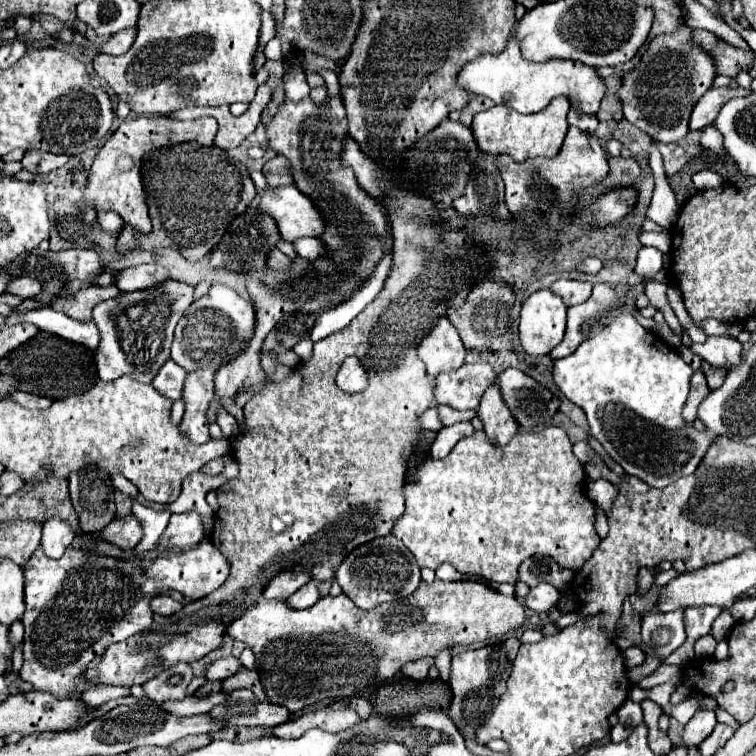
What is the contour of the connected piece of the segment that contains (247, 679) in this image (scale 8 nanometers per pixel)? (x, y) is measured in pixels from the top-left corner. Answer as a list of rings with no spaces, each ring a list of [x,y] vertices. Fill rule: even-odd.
[[[239,668],[237,674],[229,676],[223,680],[223,690],[231,692],[231,690],[239,690],[239,688],[249,688],[259,700],[267,700],[267,696],[263,694],[259,676],[255,670],[247,670],[247,668]]]

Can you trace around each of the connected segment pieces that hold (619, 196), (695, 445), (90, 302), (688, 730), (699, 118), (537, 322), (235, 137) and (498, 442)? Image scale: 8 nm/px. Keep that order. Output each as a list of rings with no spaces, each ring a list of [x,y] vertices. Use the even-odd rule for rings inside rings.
[[[617,188],[605,196],[601,196],[595,204],[593,204],[593,212],[599,218],[601,226],[613,224],[617,220],[621,220],[623,216],[627,216],[635,204],[637,204],[637,196],[639,192],[635,188]]]
[[[629,314],[615,318],[595,338],[583,342],[573,354],[553,362],[555,384],[571,402],[585,410],[593,438],[601,442],[605,452],[615,462],[619,462],[627,474],[637,476],[655,488],[665,488],[681,476],[693,474],[711,446],[711,440],[715,440],[715,436],[707,430],[701,434],[693,428],[687,428],[685,420],[681,418],[681,408],[689,394],[691,376],[693,368],[683,362],[681,356],[655,332],[645,330]]]
[[[91,286],[91,290],[81,290],[81,294],[75,294],[75,298],[57,298],[53,300],[53,308],[67,314],[73,320],[89,322],[91,312],[99,302],[105,302],[109,298],[117,298],[121,292],[115,290],[115,286],[103,288],[103,286]]]
[[[697,710],[697,714],[689,720],[689,724],[683,730],[683,744],[685,746],[699,746],[715,728],[715,712],[709,710]]]
[[[711,88],[711,90],[707,90],[707,94],[703,94],[699,98],[699,102],[695,104],[695,108],[693,108],[689,128],[701,132],[703,128],[707,128],[707,126],[711,126],[715,122],[715,118],[719,114],[719,110],[723,108],[723,104],[727,104],[731,98],[747,96],[747,94],[751,94],[751,92],[745,90],[745,88],[739,88],[739,90]]]
[[[551,290],[533,292],[521,308],[519,340],[527,354],[545,356],[561,340],[565,332],[567,306]]]
[[[267,84],[257,88],[257,96],[251,102],[249,110],[241,116],[233,116],[229,112],[229,106],[217,106],[217,108],[185,108],[179,112],[169,114],[171,118],[201,118],[201,116],[215,116],[219,122],[219,132],[217,132],[217,146],[221,150],[229,150],[229,148],[237,148],[259,124],[261,112],[267,106],[267,102],[271,100],[271,88]]]
[[[493,384],[487,388],[477,408],[477,416],[483,422],[483,432],[487,434],[489,442],[495,446],[505,446],[519,430],[515,418],[501,400],[503,398],[499,394],[499,388]]]

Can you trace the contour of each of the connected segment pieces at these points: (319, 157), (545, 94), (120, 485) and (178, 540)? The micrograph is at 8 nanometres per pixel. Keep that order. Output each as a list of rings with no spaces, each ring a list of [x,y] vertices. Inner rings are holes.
[[[305,98],[301,102],[283,100],[277,108],[277,114],[267,124],[269,146],[277,154],[283,154],[291,160],[295,186],[303,194],[307,194],[327,218],[327,228],[321,236],[321,240],[327,244],[327,256],[311,262],[313,266],[303,280],[275,292],[269,290],[259,278],[247,276],[247,288],[255,300],[255,312],[257,312],[255,338],[251,338],[247,350],[239,354],[239,358],[231,360],[215,374],[215,402],[219,404],[217,424],[221,426],[225,438],[237,434],[239,426],[235,416],[221,406],[221,400],[235,398],[239,392],[249,390],[255,384],[271,382],[271,378],[263,372],[259,364],[259,350],[263,338],[281,320],[281,316],[287,310],[303,310],[305,314],[309,314],[349,300],[353,290],[361,288],[371,278],[373,270],[377,268],[379,260],[385,254],[383,250],[383,240],[387,230],[385,212],[379,202],[369,198],[369,194],[365,194],[359,188],[353,172],[341,164],[341,140],[345,134],[347,134],[347,116],[341,98],[327,98],[325,106],[315,104],[311,98]]]
[[[514,36],[509,38],[501,54],[483,54],[471,60],[469,64],[465,64],[457,84],[471,94],[489,96],[491,100],[495,100],[495,104],[505,104],[505,106],[509,104],[509,108],[521,114],[541,112],[557,96],[569,98],[571,106],[575,106],[583,114],[597,114],[599,104],[607,90],[603,78],[597,74],[597,68],[593,66],[573,60],[549,60],[543,64],[527,62],[521,56],[519,41]]]
[[[113,476],[113,486],[115,486],[119,492],[123,492],[123,494],[127,494],[127,496],[131,496],[131,498],[137,498],[137,496],[139,496],[139,492],[135,490],[135,486],[133,486],[129,480],[125,480],[123,476]]]
[[[197,512],[171,514],[165,532],[159,538],[159,546],[171,548],[191,548],[205,538],[205,528]]]

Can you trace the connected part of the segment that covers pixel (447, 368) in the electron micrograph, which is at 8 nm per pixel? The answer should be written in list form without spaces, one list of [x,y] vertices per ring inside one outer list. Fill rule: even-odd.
[[[439,318],[429,334],[423,336],[423,340],[417,346],[419,358],[425,362],[427,372],[431,376],[437,376],[441,372],[453,372],[459,366],[463,366],[465,360],[465,346],[449,322],[449,318]]]

